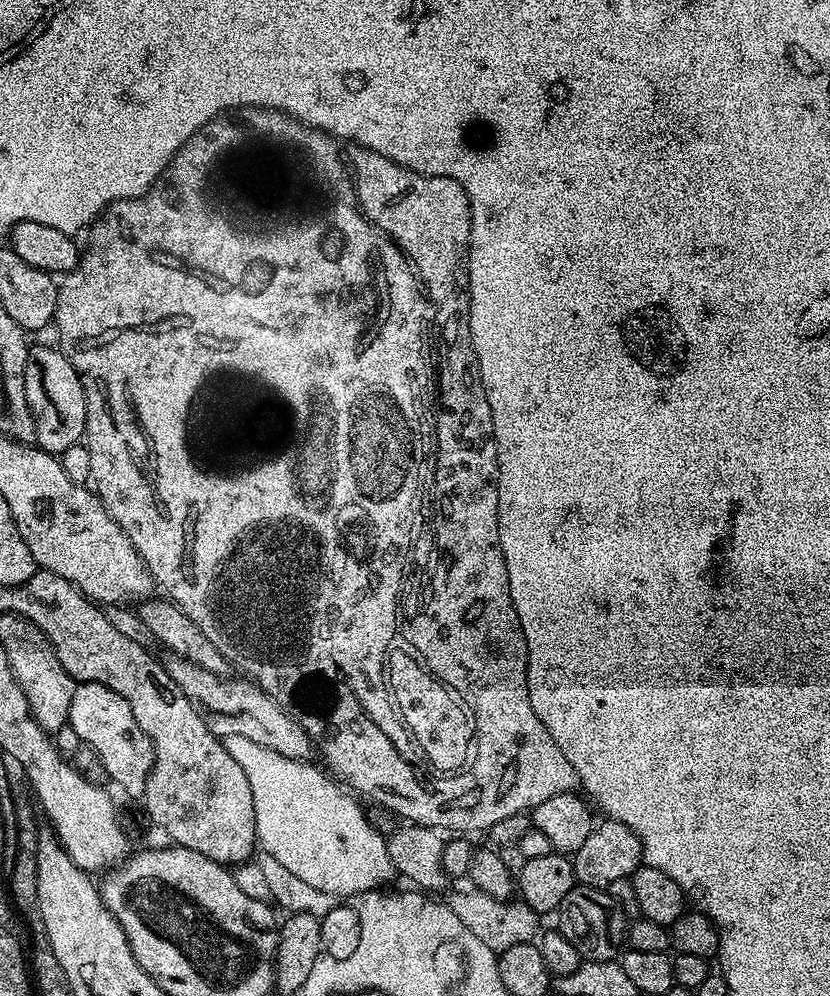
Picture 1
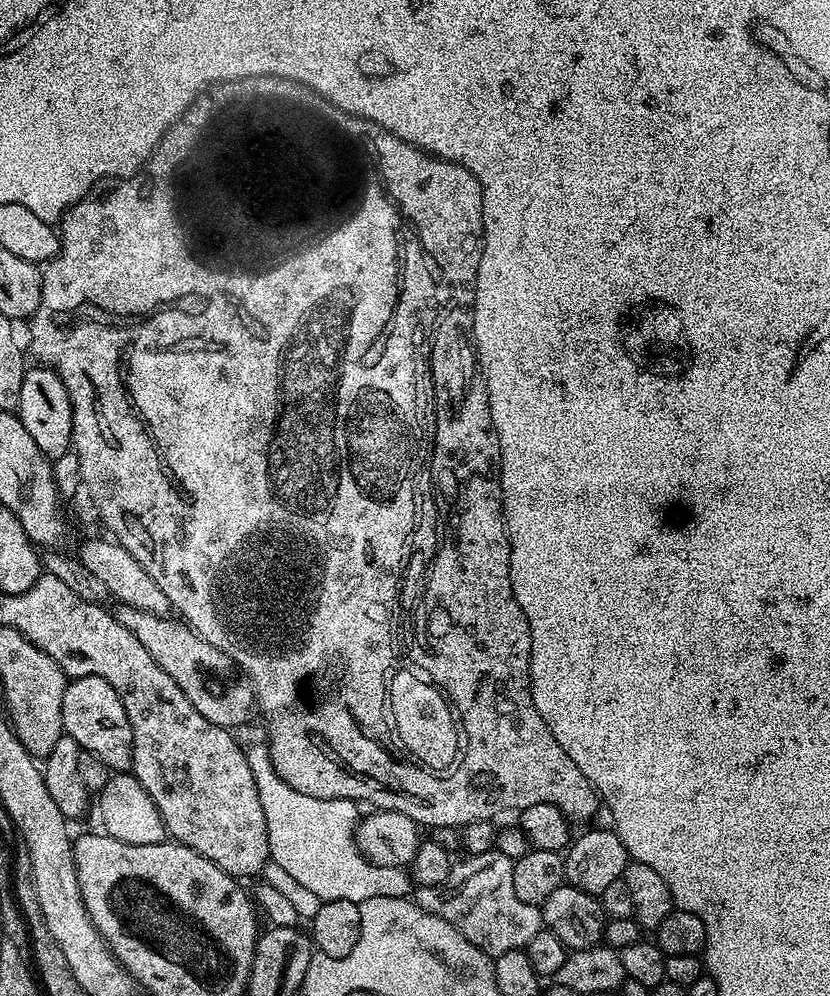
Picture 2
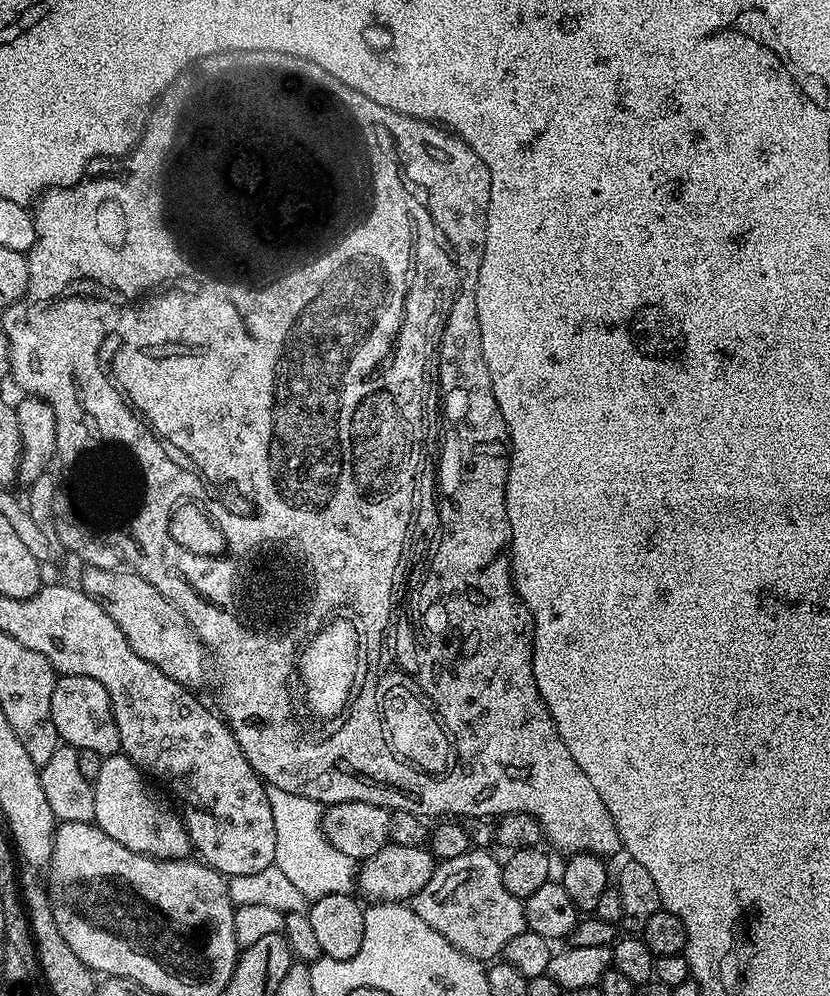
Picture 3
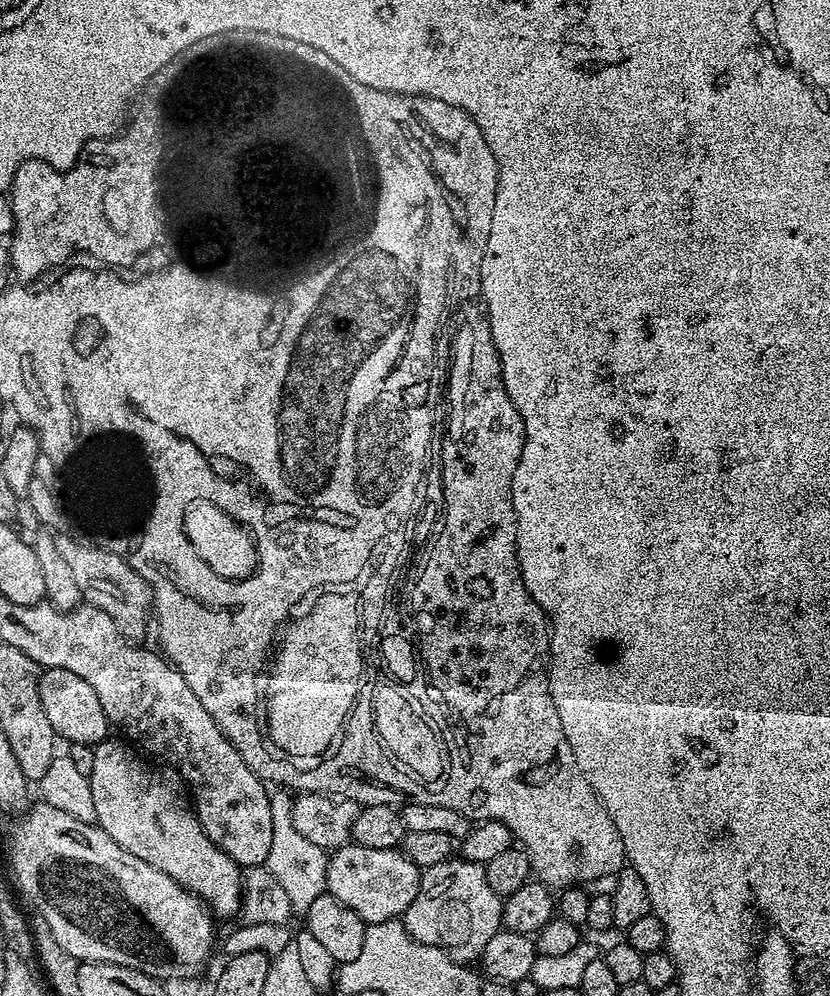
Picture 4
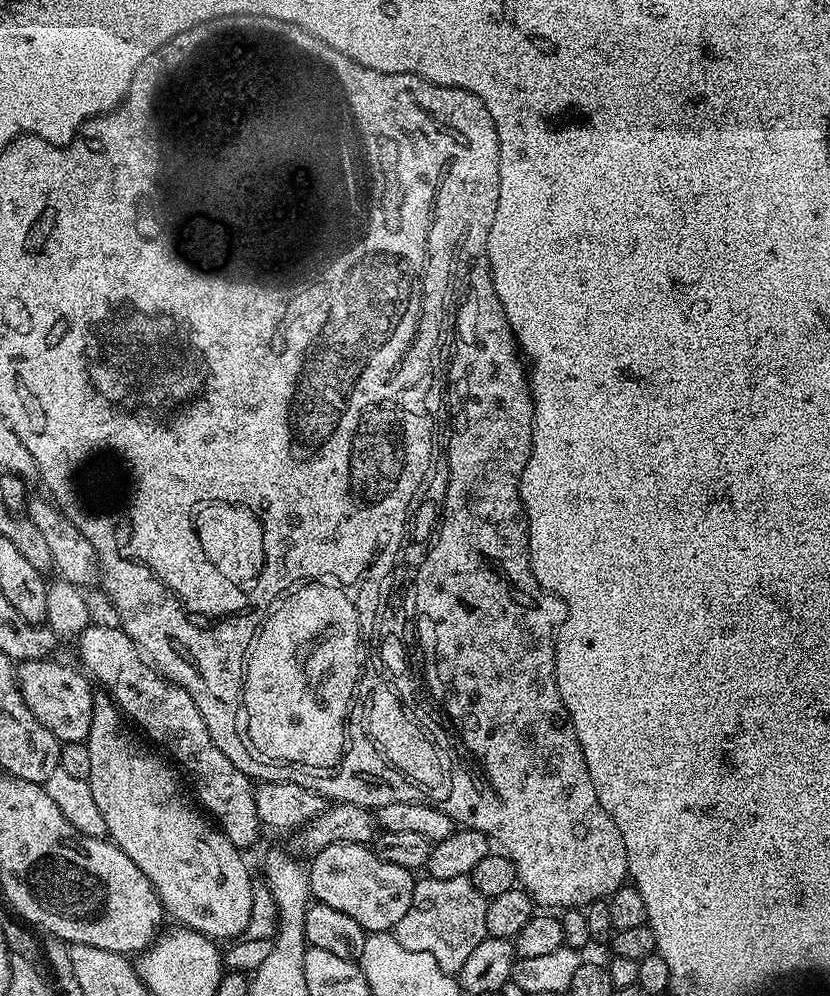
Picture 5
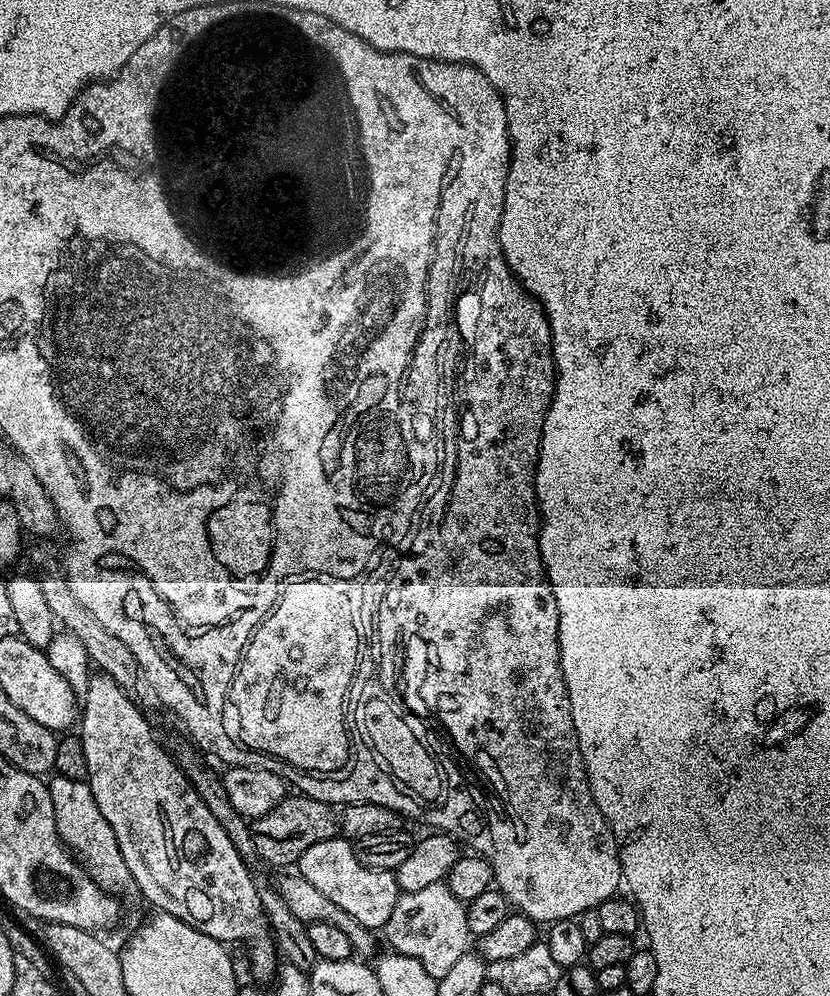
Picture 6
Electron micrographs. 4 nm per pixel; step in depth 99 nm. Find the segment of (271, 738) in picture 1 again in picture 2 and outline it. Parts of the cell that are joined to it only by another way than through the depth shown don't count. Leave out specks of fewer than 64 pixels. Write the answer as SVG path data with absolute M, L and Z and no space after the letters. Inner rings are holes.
M120 606L114 615L142 646L146 646L150 658L178 682L178 690L186 694L190 706L210 722L229 730L236 730L252 716L252 708L257 707L256 692L252 682L241 672L240 667L222 650L210 646L201 633L193 630L187 623L175 624L168 616L143 612L137 608Z

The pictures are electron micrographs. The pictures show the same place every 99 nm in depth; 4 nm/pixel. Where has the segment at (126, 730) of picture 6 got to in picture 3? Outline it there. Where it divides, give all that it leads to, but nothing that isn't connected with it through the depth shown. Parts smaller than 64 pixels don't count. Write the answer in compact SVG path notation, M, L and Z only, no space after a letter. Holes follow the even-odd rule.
M106 756L94 781L94 823L110 834L114 842L122 842L126 850L165 860L182 860L193 847L181 813L177 809L175 812L167 799L169 797L128 756Z

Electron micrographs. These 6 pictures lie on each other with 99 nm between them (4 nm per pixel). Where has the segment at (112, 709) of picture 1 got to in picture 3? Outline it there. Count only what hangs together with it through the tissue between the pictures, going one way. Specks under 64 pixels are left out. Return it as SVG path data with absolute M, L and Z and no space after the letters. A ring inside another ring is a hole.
M61 675L50 698L50 714L61 741L77 750L94 750L99 756L114 756L121 751L118 726L114 722L110 694L102 682L85 676Z

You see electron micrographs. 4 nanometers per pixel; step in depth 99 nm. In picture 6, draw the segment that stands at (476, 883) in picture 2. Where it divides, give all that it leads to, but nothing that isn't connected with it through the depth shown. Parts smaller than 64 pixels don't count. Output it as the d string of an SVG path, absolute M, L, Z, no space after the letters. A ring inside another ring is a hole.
M447 883L426 886L426 890L401 892L398 902L394 902L394 911L390 914L390 922L382 929L382 936L388 939L393 953L418 958L422 966L426 966L426 974L436 980L442 978L453 968L454 962L469 951L470 933L468 931L468 910L465 901L454 898L450 894Z

